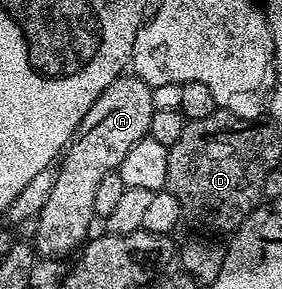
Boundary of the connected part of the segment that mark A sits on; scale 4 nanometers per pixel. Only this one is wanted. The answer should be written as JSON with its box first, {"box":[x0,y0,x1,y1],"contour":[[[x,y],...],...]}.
{"box":[32,74,153,257],"contour":[[[133,74],[118,76],[112,86],[92,102],[92,110],[84,114],[57,165],[56,186],[52,186],[44,210],[36,217],[38,229],[34,232],[32,247],[39,257],[74,254],[85,245],[91,235],[90,223],[96,220],[92,201],[99,183],[104,174],[117,172],[120,162],[124,162],[124,154],[128,154],[140,138],[149,136],[153,113],[152,88]]]}

